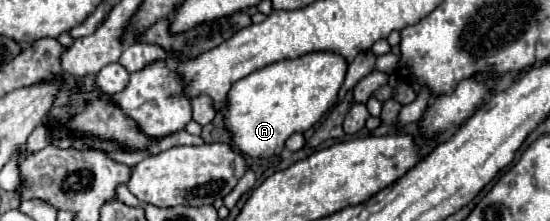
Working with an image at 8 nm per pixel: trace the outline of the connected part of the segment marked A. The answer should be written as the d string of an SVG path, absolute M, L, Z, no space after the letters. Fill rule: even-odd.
M312 52L294 60L268 64L234 82L222 108L224 128L232 134L232 146L250 158L278 156L290 134L310 130L336 104L346 70L348 64L342 56Z

